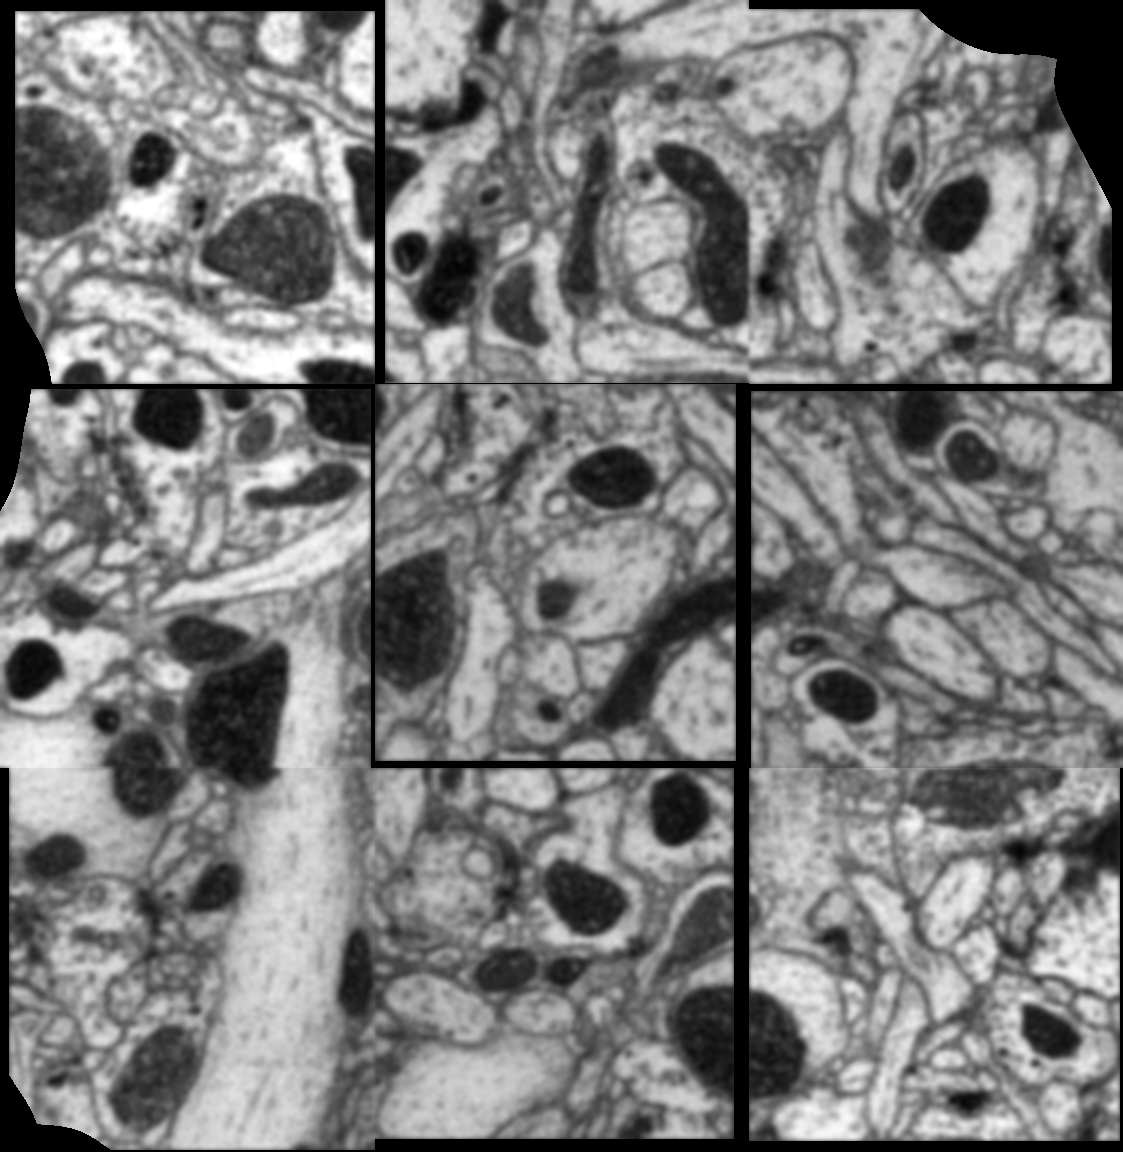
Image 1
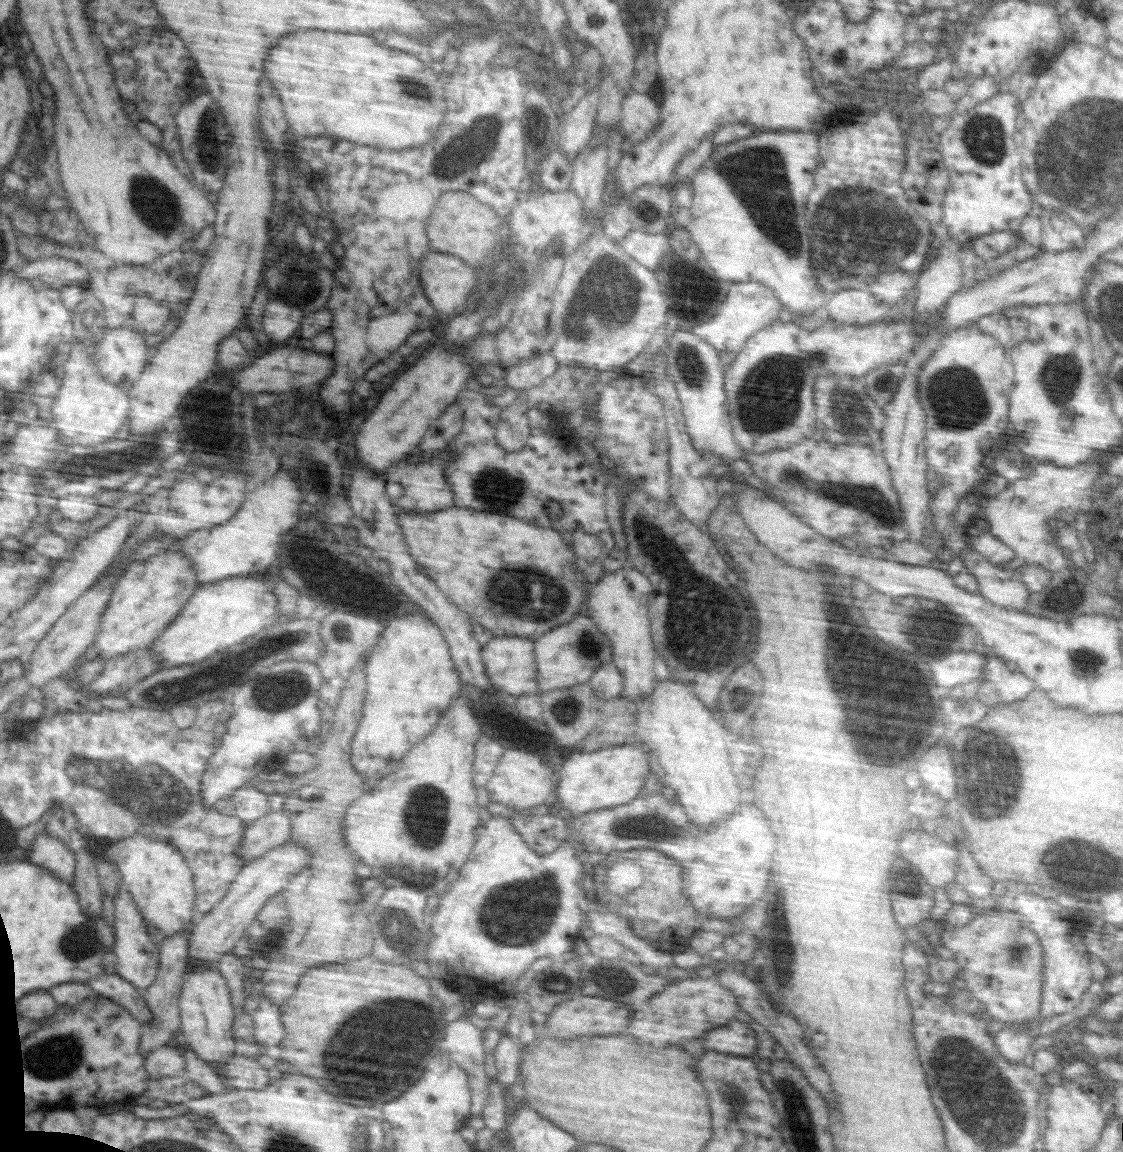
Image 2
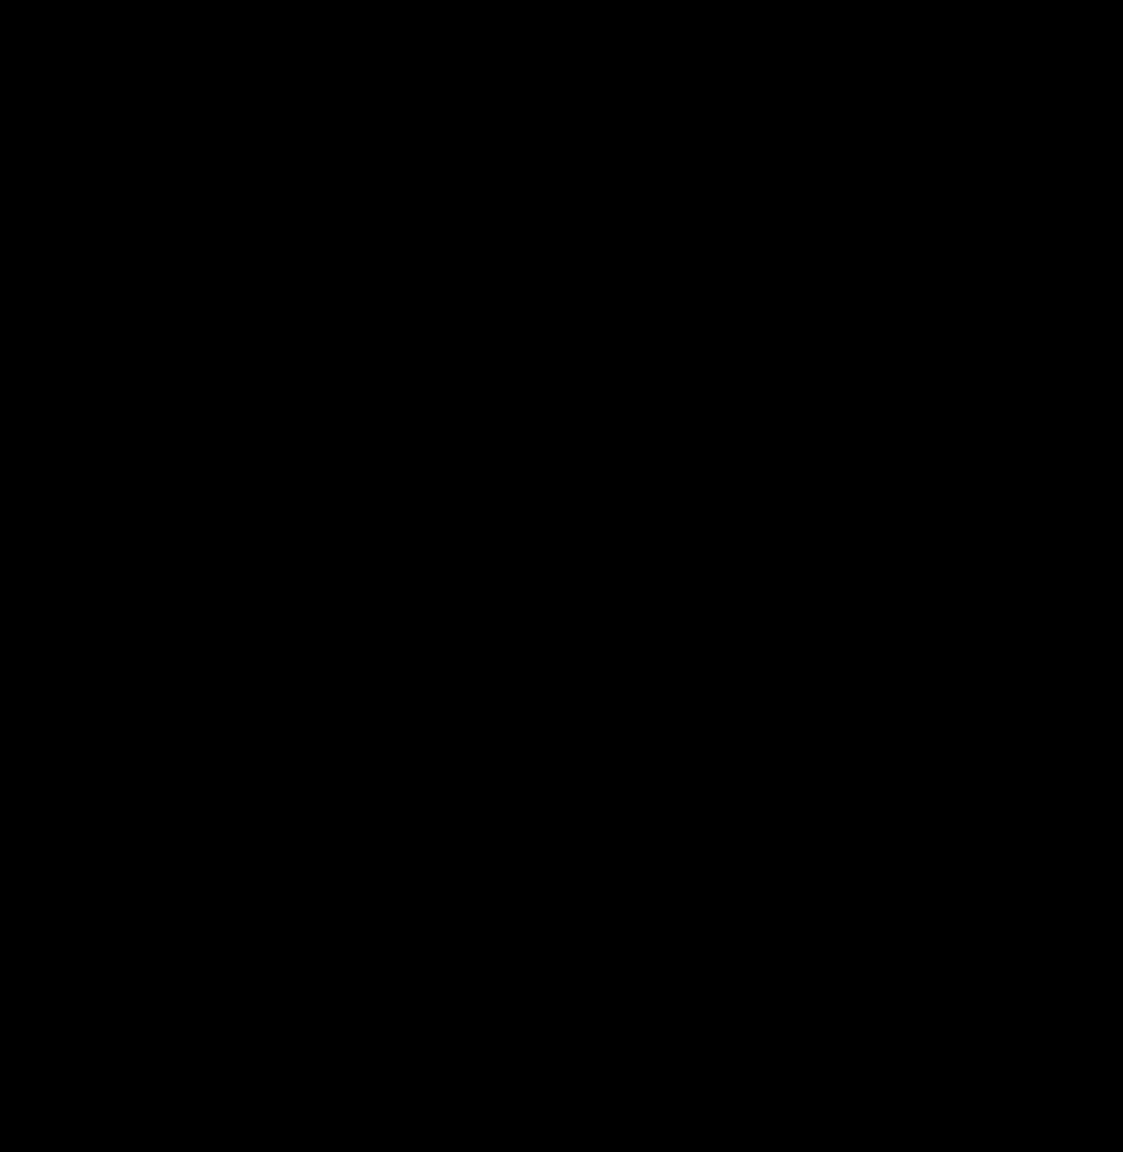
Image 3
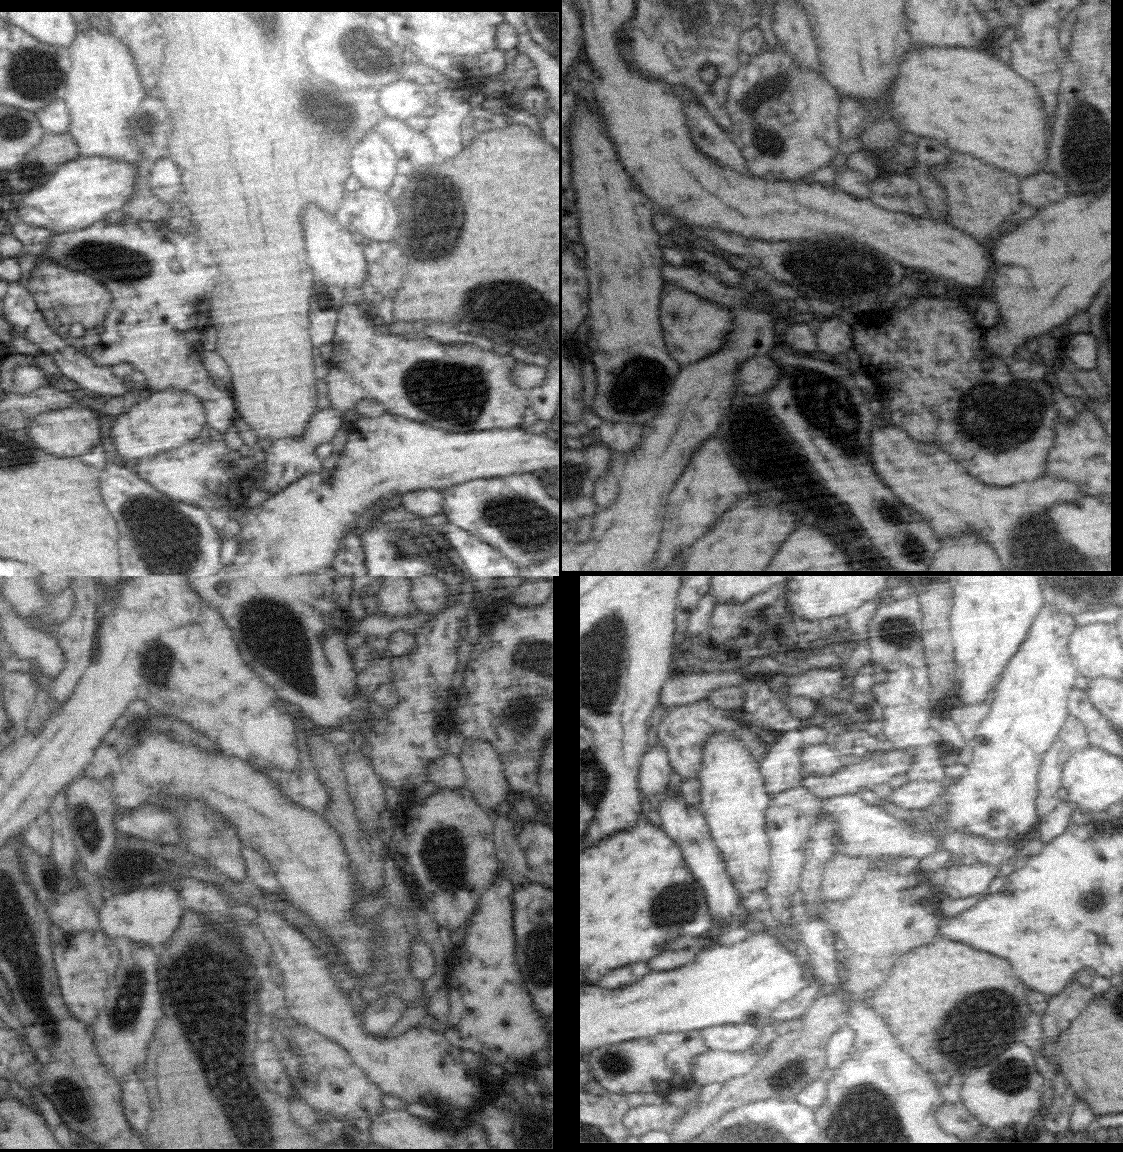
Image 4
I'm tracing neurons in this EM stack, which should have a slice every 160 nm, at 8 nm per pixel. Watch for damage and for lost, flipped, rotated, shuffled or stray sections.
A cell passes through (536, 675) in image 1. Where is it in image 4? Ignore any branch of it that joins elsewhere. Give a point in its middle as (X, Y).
(13, 70)

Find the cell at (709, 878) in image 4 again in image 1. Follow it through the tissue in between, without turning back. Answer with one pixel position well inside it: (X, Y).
(978, 952)

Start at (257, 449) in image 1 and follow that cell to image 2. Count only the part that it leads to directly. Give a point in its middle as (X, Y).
(841, 404)

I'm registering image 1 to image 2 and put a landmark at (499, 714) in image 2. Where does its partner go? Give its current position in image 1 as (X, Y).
(610, 707)

